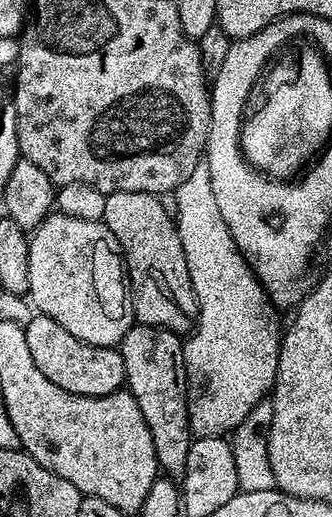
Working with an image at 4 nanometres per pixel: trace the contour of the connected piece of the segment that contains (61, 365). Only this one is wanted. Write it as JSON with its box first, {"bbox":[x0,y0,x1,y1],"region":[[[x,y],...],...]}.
{"bbox":[24,314,125,396],"region":[[[41,314],[34,316],[24,324],[28,351],[32,353],[32,362],[36,362],[36,370],[40,370],[40,374],[44,374],[48,382],[77,396],[111,396],[125,385],[124,358],[117,347],[91,346],[68,334],[68,330],[60,326],[60,322],[52,322],[52,318]]]}

